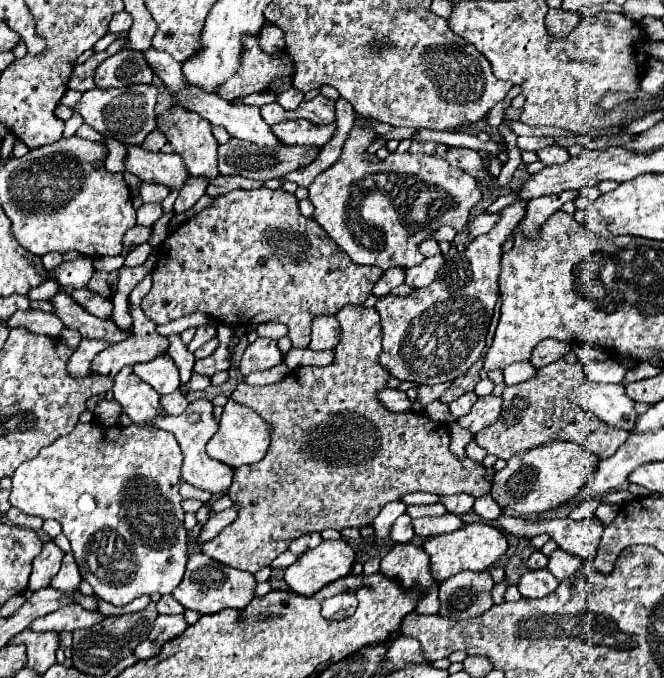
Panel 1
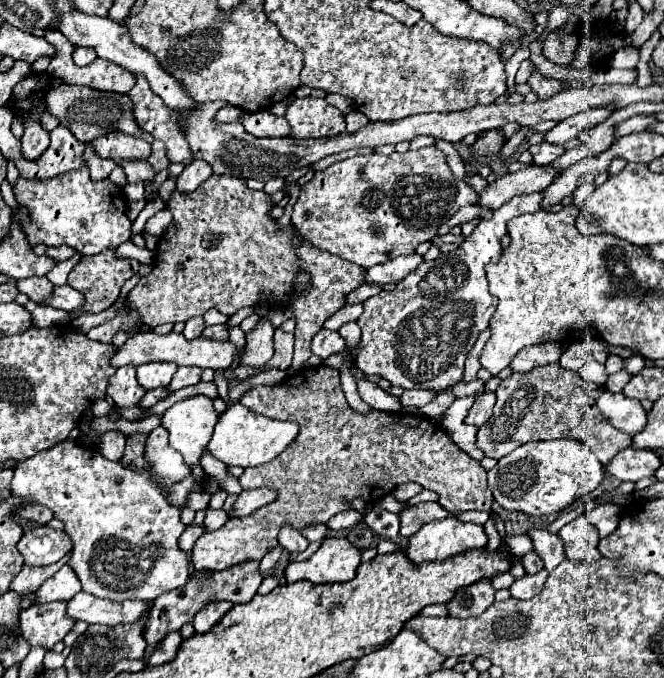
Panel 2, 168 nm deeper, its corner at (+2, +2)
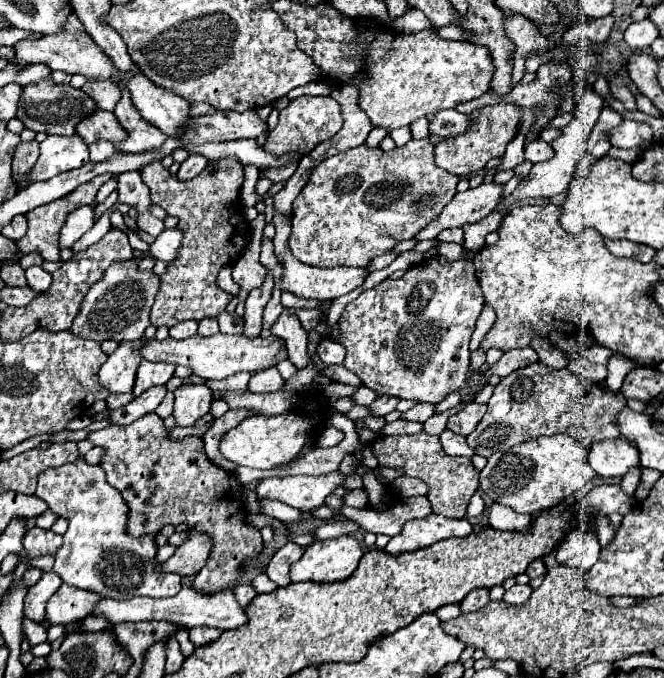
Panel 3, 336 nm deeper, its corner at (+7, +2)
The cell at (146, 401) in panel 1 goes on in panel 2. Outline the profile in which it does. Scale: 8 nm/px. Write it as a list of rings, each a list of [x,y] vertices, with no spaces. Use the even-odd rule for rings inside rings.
[[[134,365],[116,369],[116,373],[108,379],[108,395],[118,407],[134,407],[144,397],[144,393],[146,391],[136,381]]]

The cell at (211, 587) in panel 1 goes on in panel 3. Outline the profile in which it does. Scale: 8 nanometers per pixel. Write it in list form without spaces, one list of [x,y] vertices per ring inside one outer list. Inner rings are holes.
[[[193,627],[193,629],[189,629],[189,637],[197,647],[215,641],[219,635],[221,635],[221,629],[213,629],[213,627]]]

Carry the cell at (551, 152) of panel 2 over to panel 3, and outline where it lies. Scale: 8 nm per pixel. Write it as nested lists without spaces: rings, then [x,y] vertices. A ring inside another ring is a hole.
[[[535,139],[535,141],[525,145],[525,159],[529,159],[531,163],[541,163],[541,161],[547,161],[551,157],[553,157],[551,145],[541,141],[541,139]]]

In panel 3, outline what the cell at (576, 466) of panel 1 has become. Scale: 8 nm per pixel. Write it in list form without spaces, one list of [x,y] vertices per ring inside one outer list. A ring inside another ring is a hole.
[[[551,435],[525,441],[507,453],[493,453],[481,471],[481,489],[499,505],[535,515],[581,491],[593,477],[595,471],[589,465],[587,451],[569,435]]]

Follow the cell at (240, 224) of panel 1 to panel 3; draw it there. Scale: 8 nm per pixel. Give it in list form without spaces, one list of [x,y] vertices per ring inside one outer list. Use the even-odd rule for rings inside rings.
[[[153,161],[141,169],[141,177],[145,185],[151,189],[151,201],[161,209],[165,209],[167,215],[177,217],[179,219],[177,229],[183,233],[183,241],[177,251],[177,257],[167,263],[167,271],[159,277],[159,293],[151,307],[151,325],[173,327],[187,319],[201,321],[205,317],[217,317],[221,311],[225,311],[225,307],[233,299],[231,293],[223,291],[217,285],[217,275],[223,267],[231,267],[245,253],[251,237],[251,227],[245,221],[245,215],[239,207],[239,195],[245,179],[243,165],[237,165],[237,161],[217,161],[217,165],[207,165],[197,179],[189,179],[181,183],[159,161]]]

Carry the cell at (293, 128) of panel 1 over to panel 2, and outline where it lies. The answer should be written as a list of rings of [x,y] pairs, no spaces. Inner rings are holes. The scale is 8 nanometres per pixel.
[[[256,111],[246,115],[246,121],[242,121],[246,133],[254,137],[286,137],[290,131],[290,125],[284,117],[276,117],[270,111]]]

